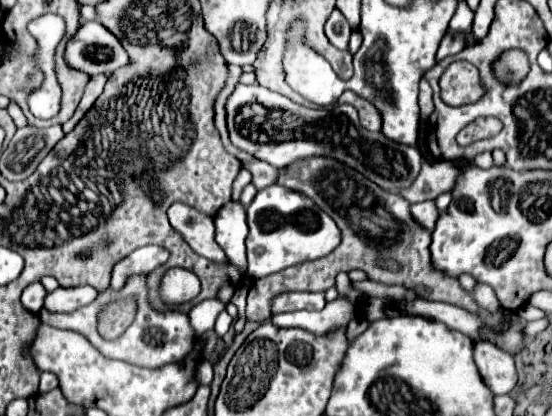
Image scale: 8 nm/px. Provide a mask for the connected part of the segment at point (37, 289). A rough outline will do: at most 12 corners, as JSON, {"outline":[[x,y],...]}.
{"outline":[[40,282],[26,286],[22,304],[32,314],[42,310],[44,286]]}

